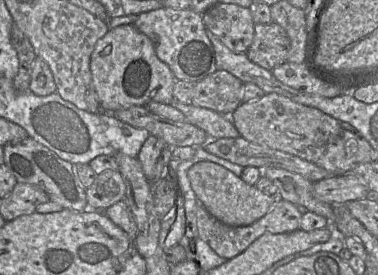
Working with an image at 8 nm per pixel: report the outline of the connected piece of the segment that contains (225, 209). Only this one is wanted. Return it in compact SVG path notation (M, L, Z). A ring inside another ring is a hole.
M210 161L198 163L191 171L191 184L203 206L220 222L229 226L250 225L264 216L276 202L254 185L245 183L239 176Z

